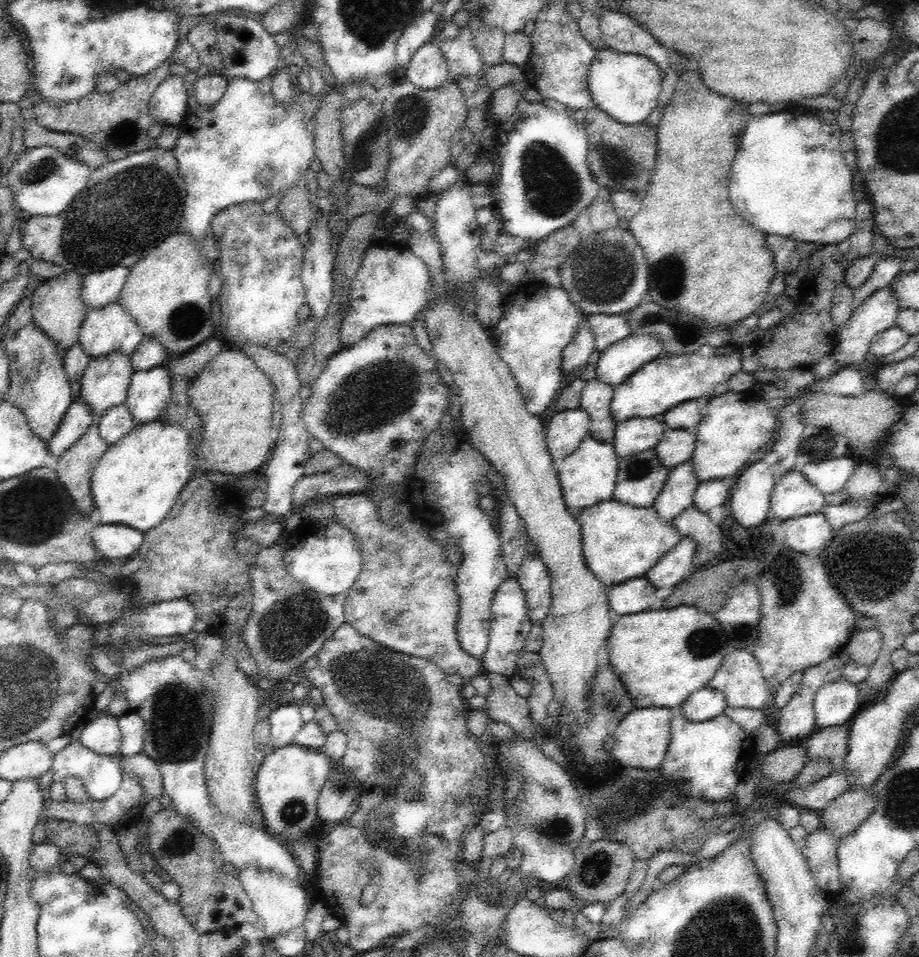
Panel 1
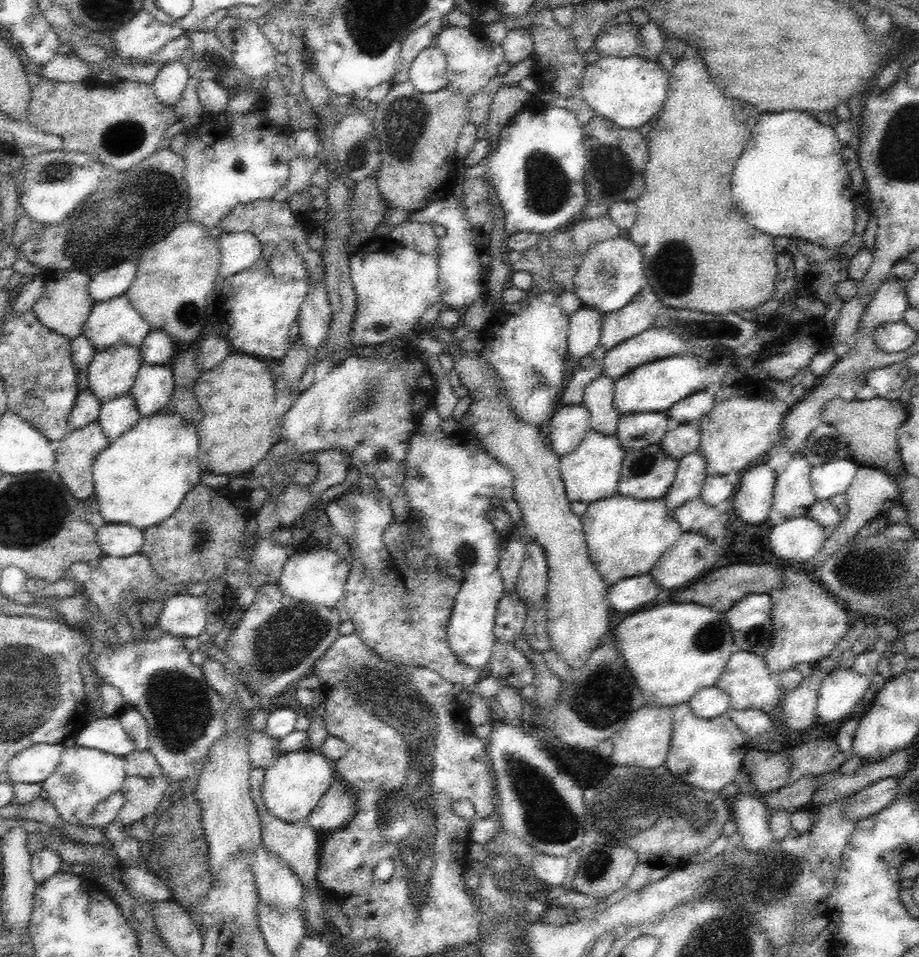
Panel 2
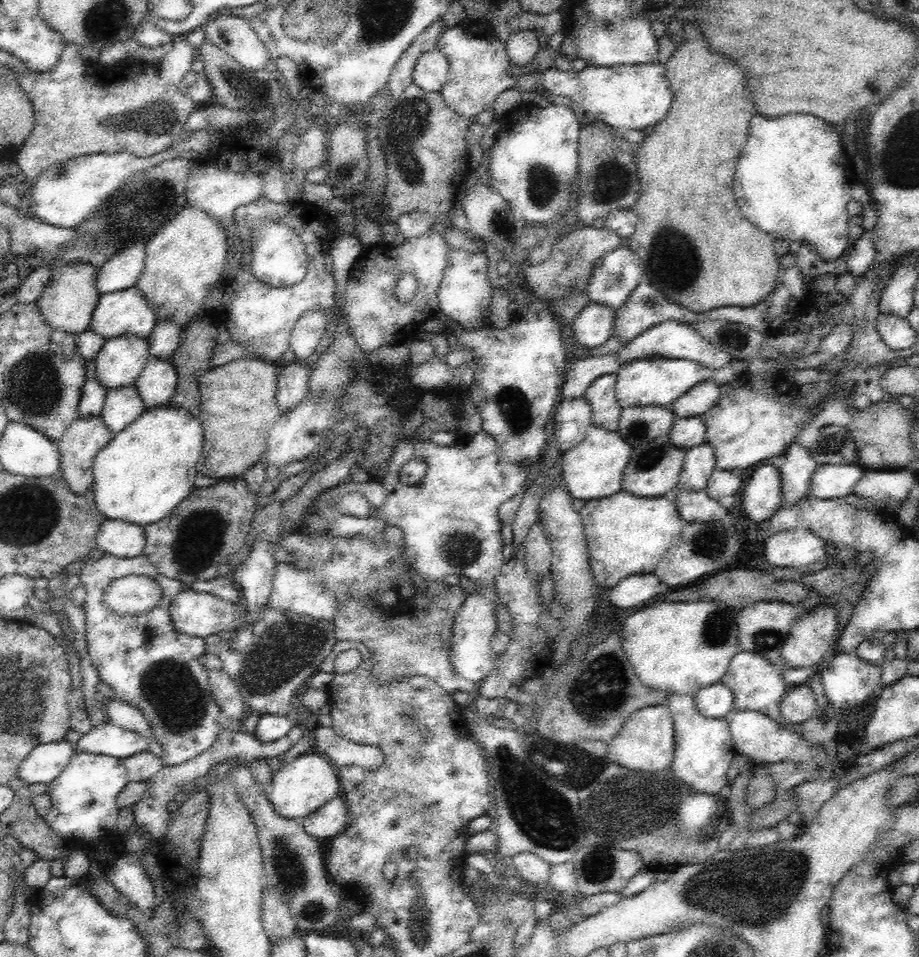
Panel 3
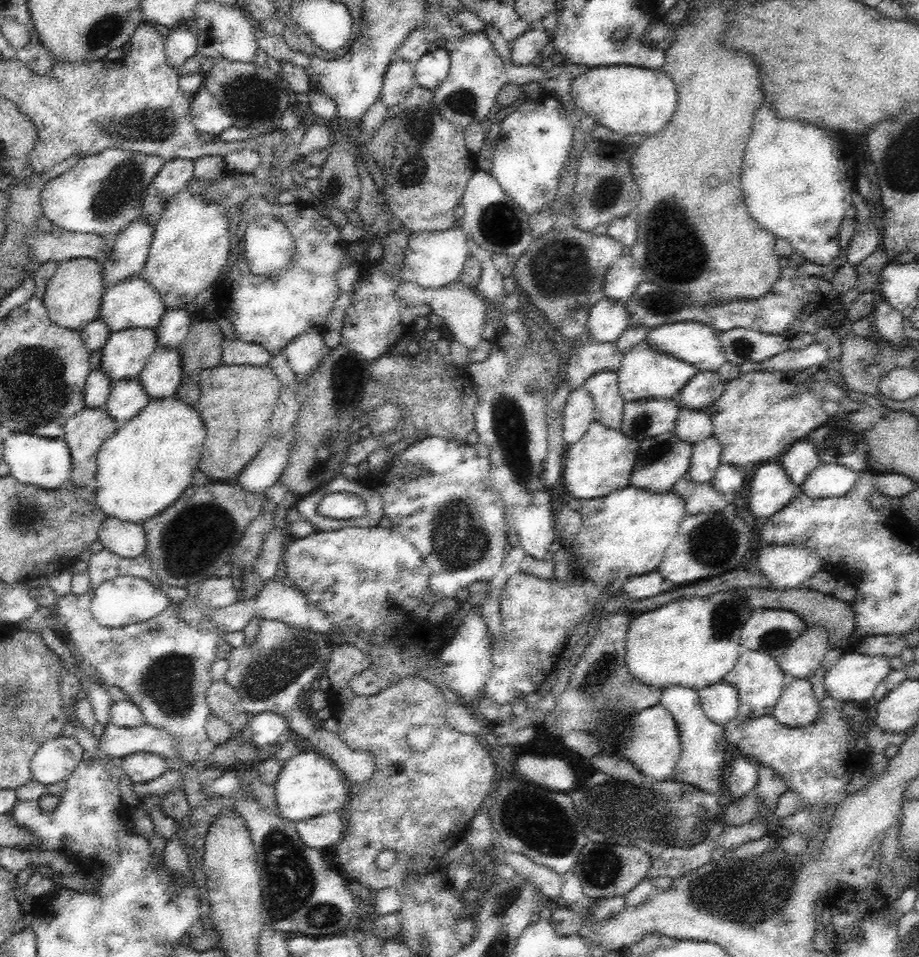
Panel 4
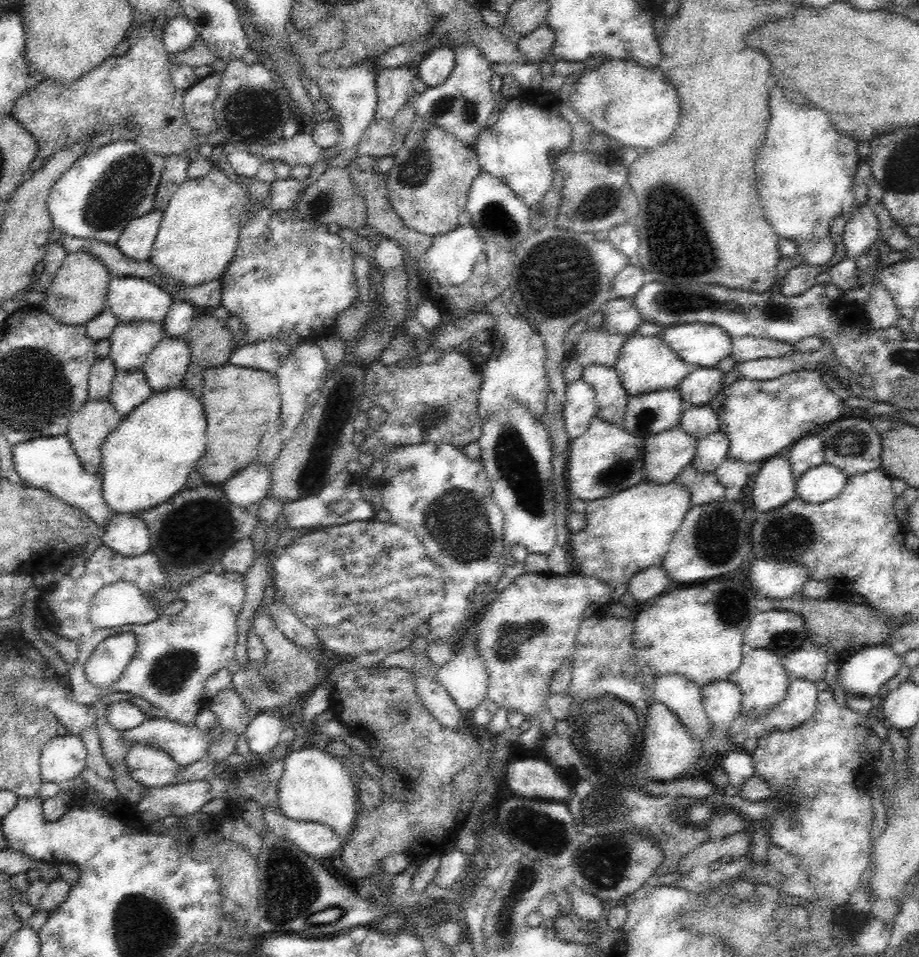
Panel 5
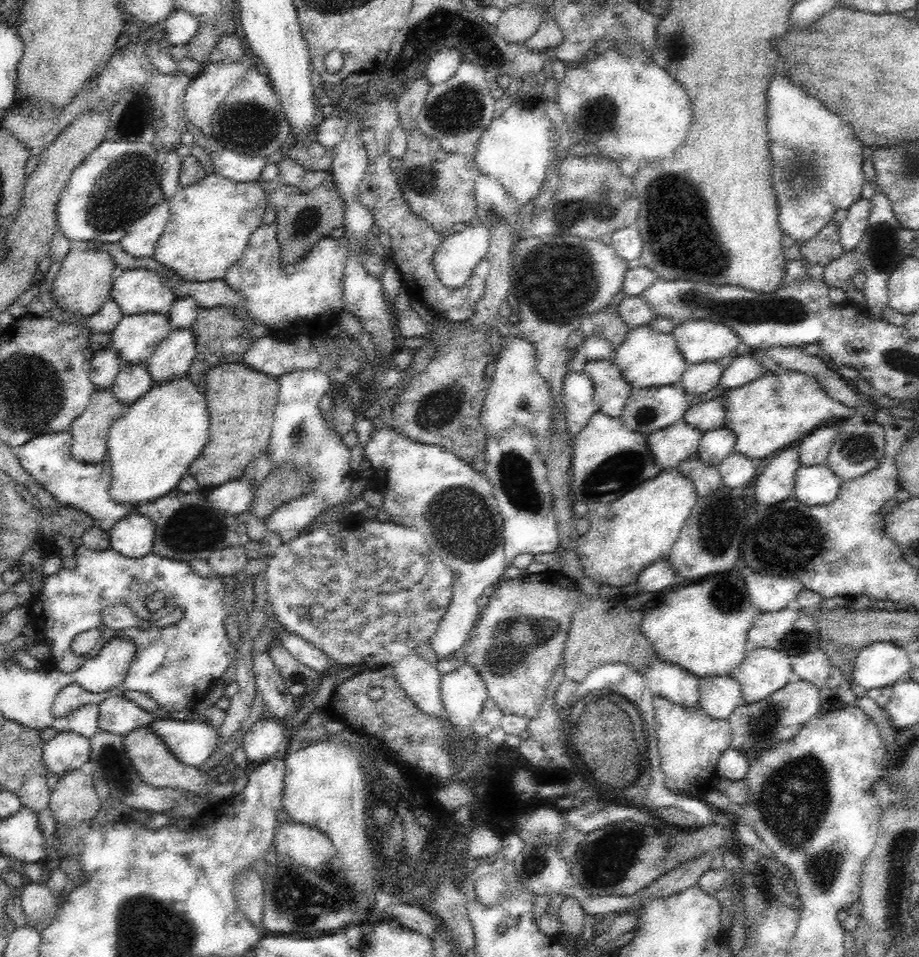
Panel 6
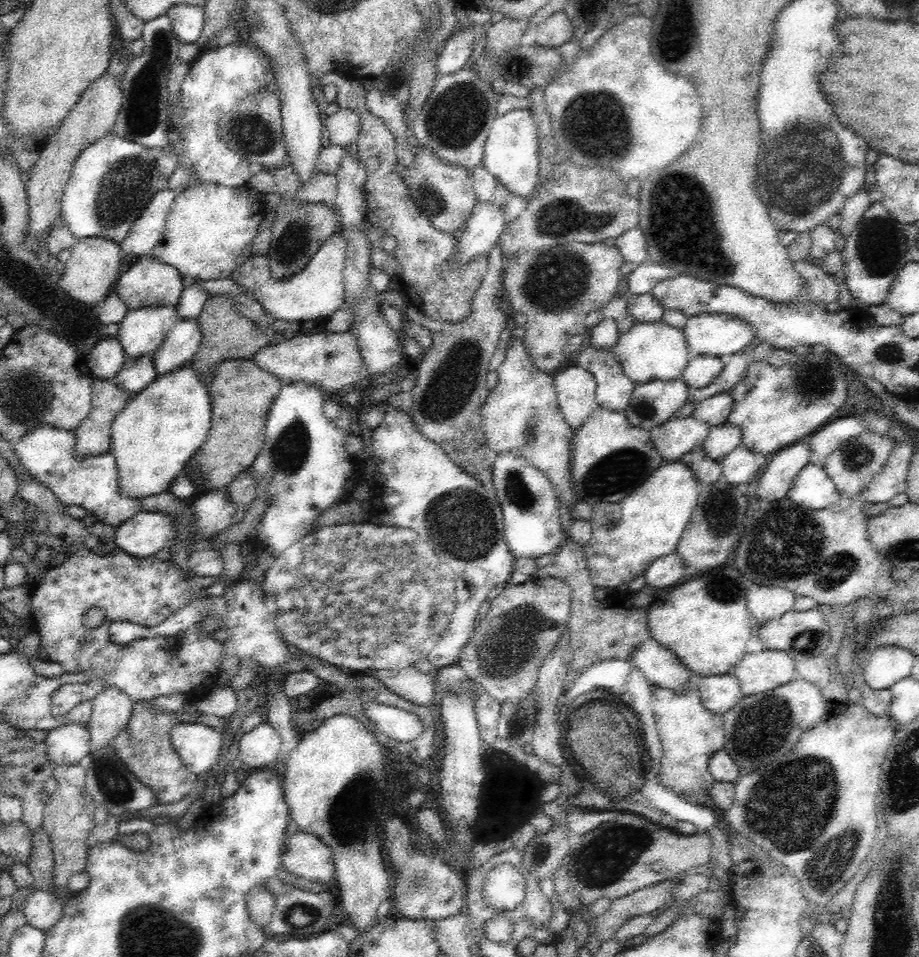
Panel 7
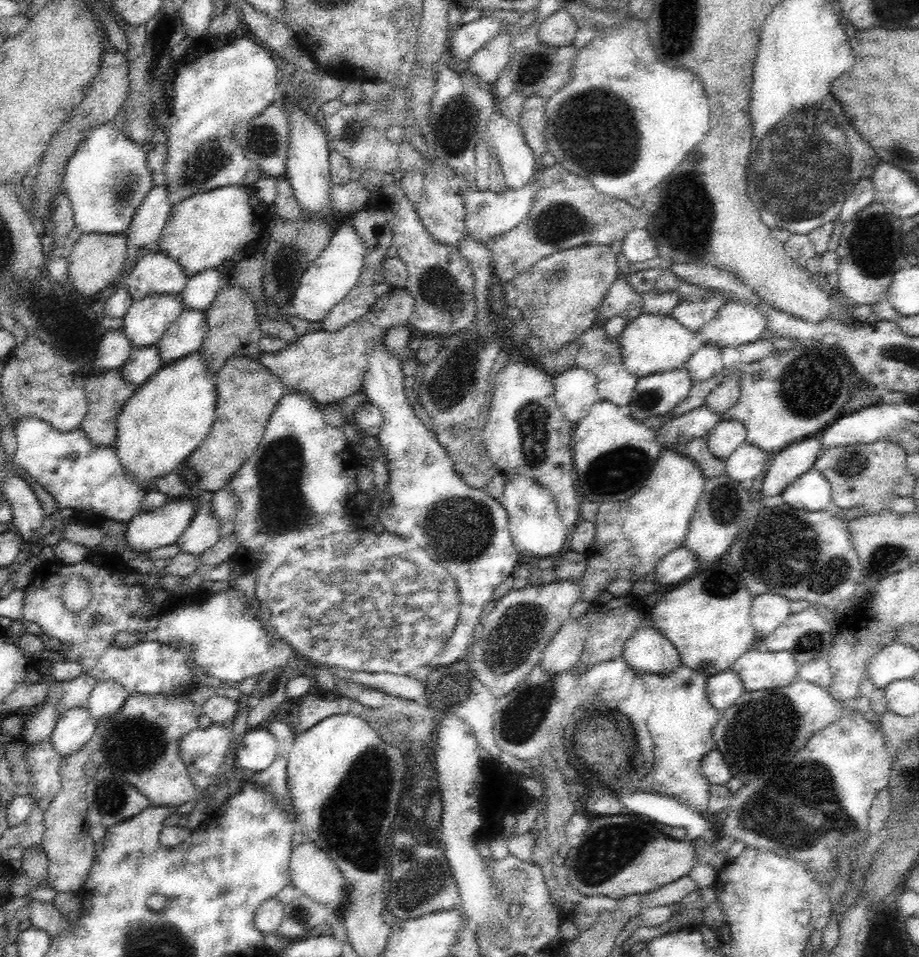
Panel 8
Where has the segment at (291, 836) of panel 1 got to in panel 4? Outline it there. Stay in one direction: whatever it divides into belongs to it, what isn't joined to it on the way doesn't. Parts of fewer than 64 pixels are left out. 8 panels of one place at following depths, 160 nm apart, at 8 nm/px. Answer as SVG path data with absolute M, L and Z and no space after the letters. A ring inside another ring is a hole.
M304 752L284 762L275 782L276 806L282 818L301 821L342 810L348 800L348 784L330 760L316 752Z

